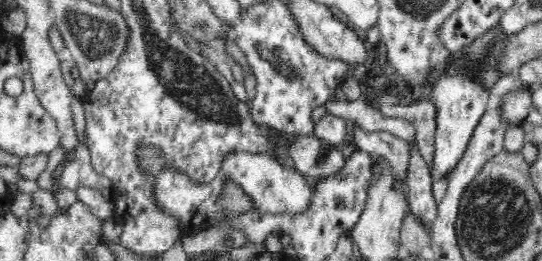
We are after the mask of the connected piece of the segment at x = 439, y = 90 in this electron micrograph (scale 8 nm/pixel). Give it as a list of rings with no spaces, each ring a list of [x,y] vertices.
[[[498,22],[492,26],[492,29],[485,36],[477,39],[471,46],[466,46],[463,50],[460,50],[459,55],[453,55],[449,69],[444,70],[444,73],[440,74],[440,77],[436,79],[435,84],[431,87],[429,99],[437,108],[437,129],[435,129],[434,137],[435,151],[432,154],[432,161],[429,163],[433,180],[448,177],[448,174],[459,164],[461,157],[469,146],[475,126],[486,112],[487,101],[489,101],[488,90],[477,82],[477,77],[475,75],[471,75],[471,77],[467,75],[466,77],[466,73],[460,68],[463,66],[467,68],[465,72],[475,74],[474,69],[477,69],[476,66],[480,65],[479,61],[483,60],[490,49],[495,48],[499,41],[503,40],[504,36],[501,36],[500,31]]]

